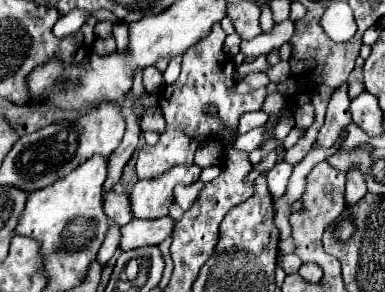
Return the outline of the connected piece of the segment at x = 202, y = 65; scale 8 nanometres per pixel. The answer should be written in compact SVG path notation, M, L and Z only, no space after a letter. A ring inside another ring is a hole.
M219 23L213 25L211 33L201 39L195 47L187 49L183 55L183 65L181 65L181 75L173 85L165 85L165 89L159 95L159 109L163 117L167 119L167 131L159 135L159 141L155 145L145 145L139 155L137 155L137 177L139 179L149 179L157 177L163 171L183 163L189 165L193 163L193 155L197 147L201 145L203 139L211 137L223 137L225 129L231 129L231 139L233 143L237 139L237 125L239 117L247 111L261 111L263 101L267 97L267 89L253 89L245 95L235 93L235 63L233 59L223 53L223 41L225 41L225 31L221 29ZM205 105L215 105L217 107L217 117L201 117L201 107Z

